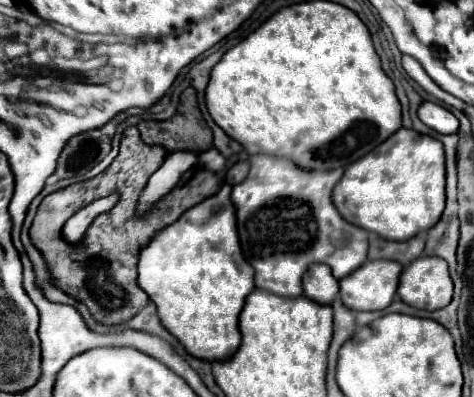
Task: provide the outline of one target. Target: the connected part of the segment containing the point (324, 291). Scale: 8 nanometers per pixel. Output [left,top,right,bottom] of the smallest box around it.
[303,265,339,305]

